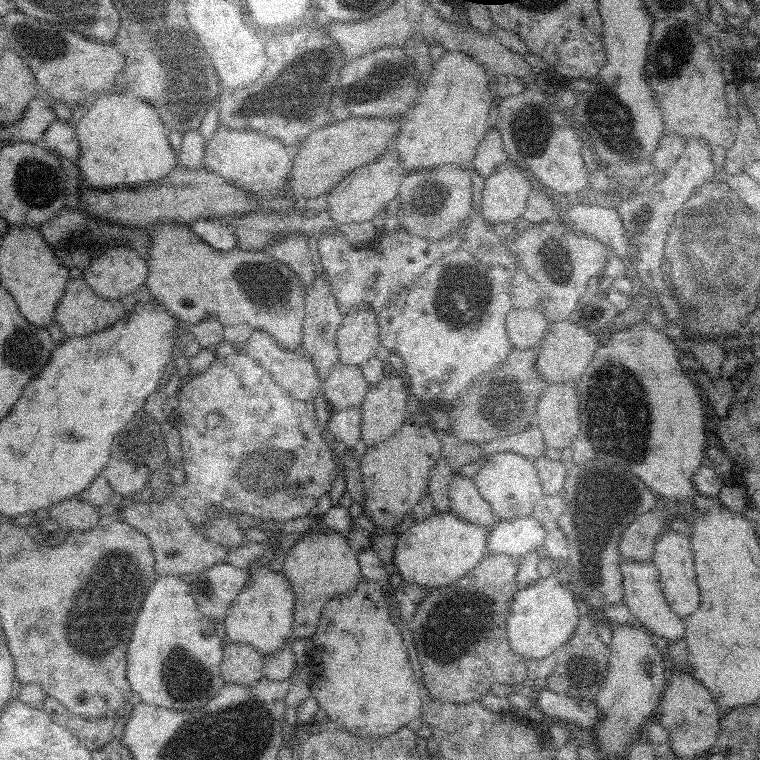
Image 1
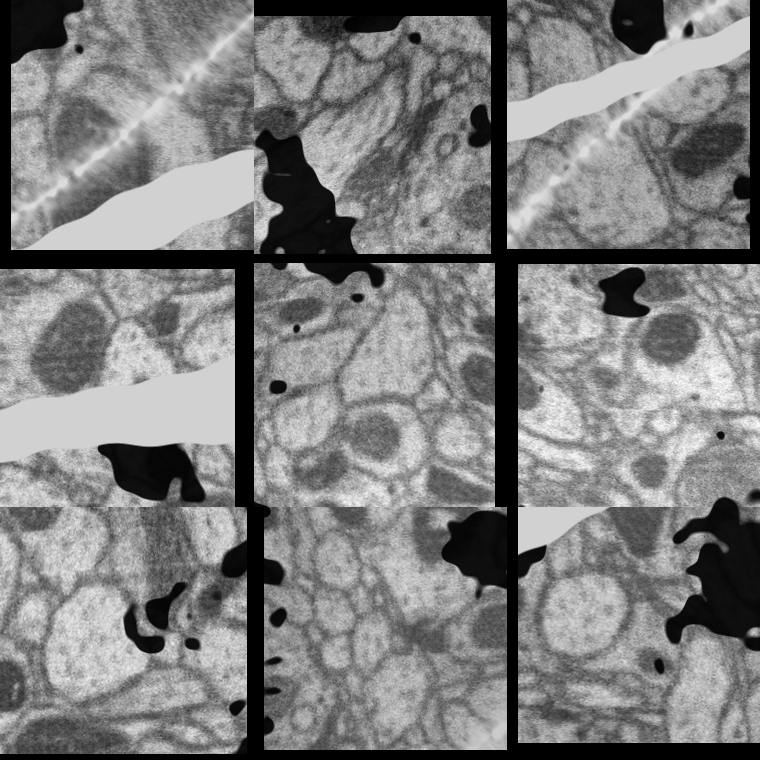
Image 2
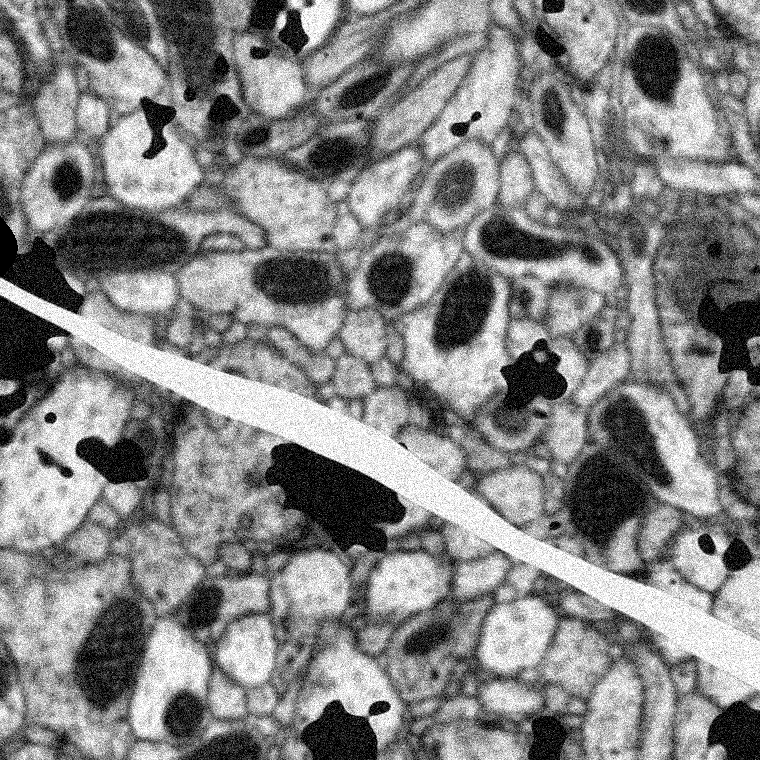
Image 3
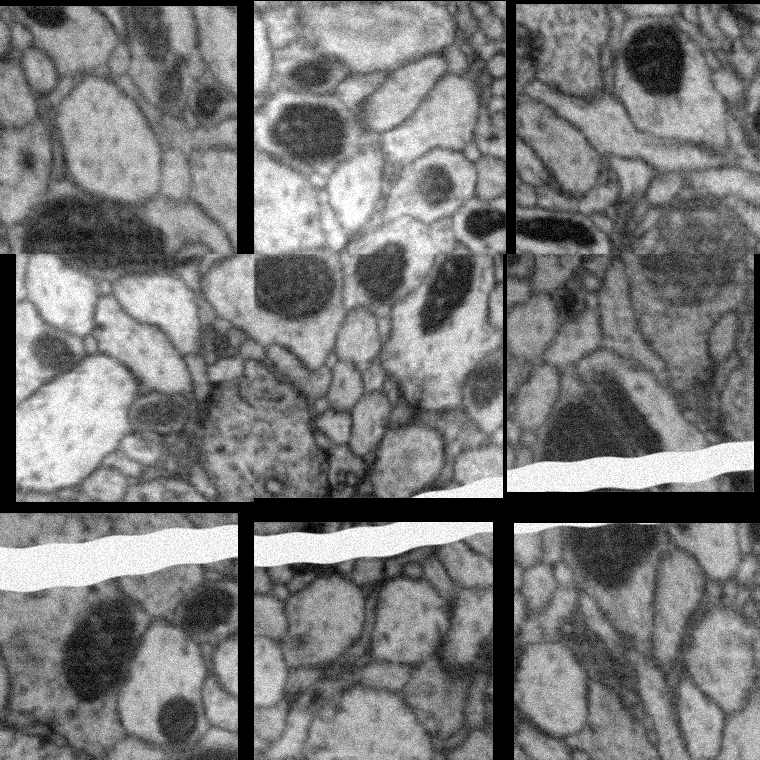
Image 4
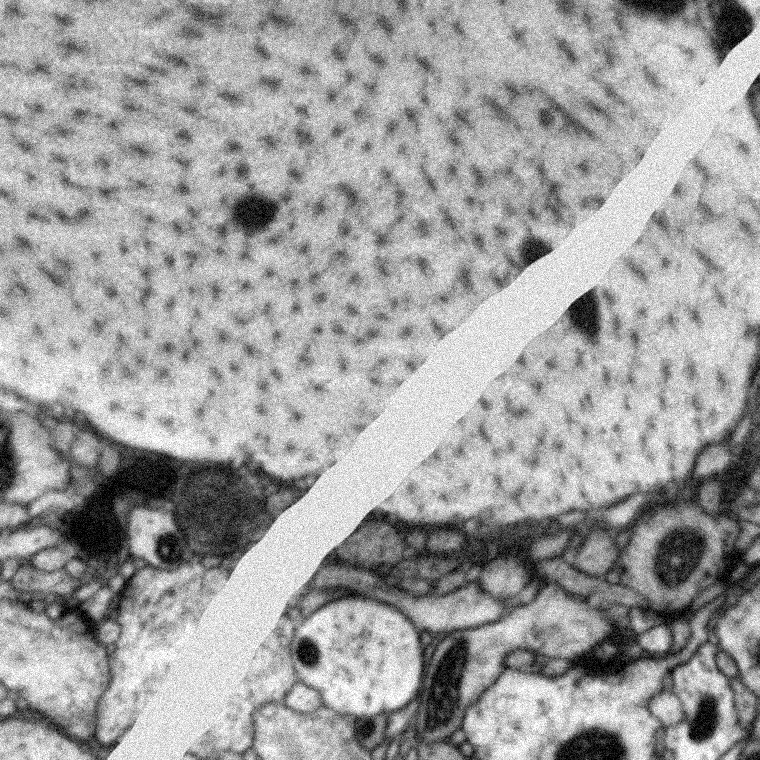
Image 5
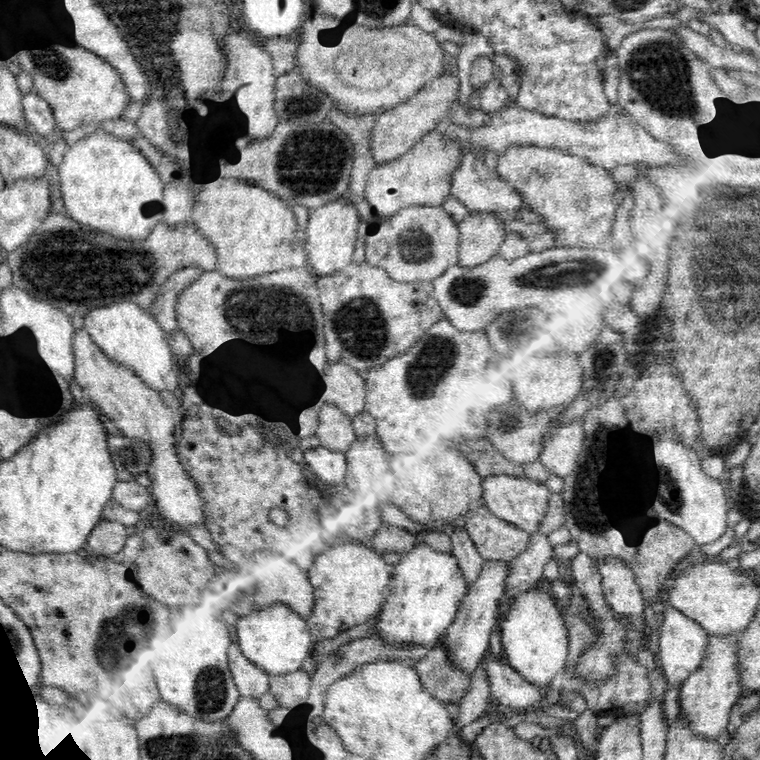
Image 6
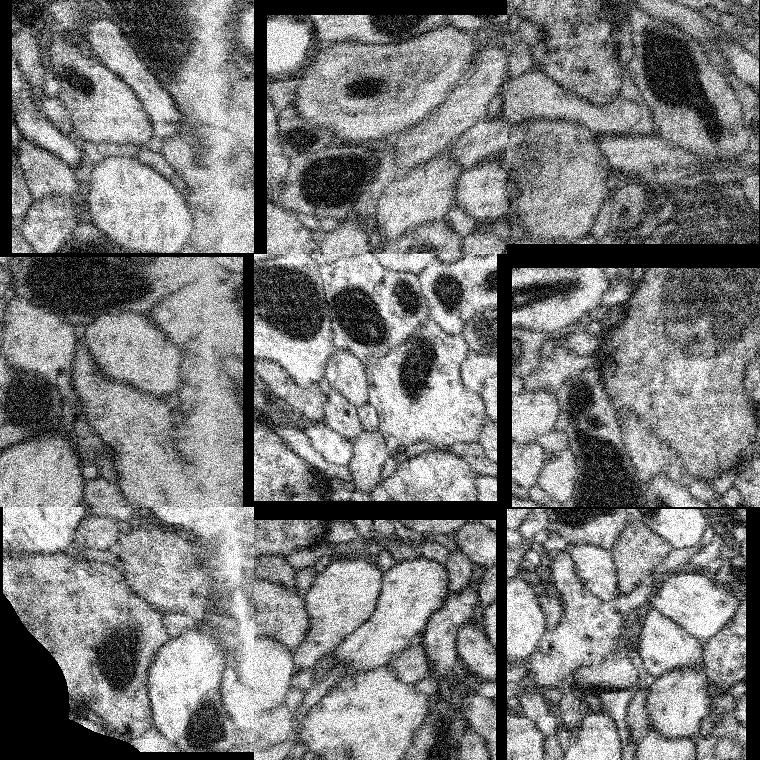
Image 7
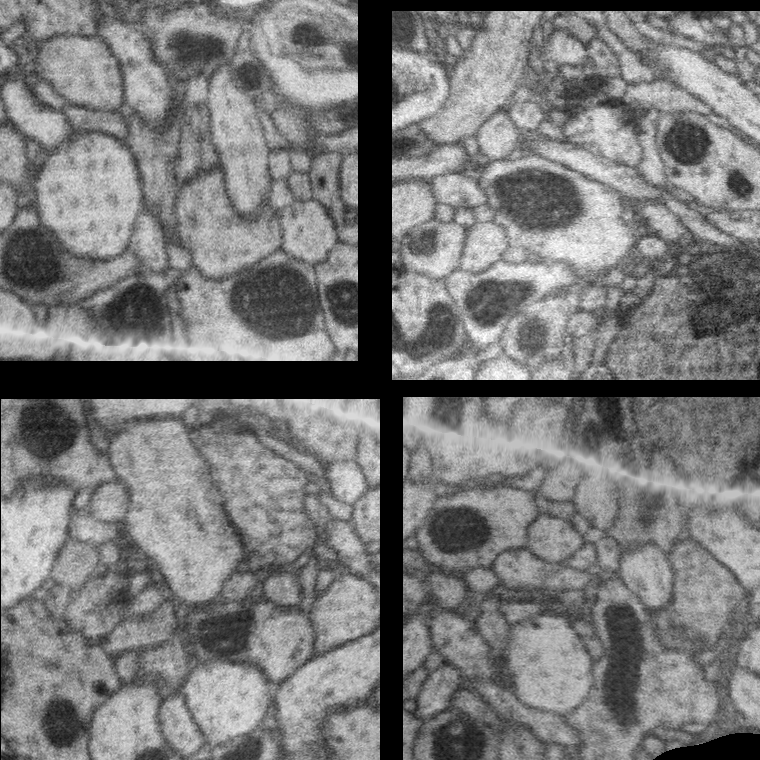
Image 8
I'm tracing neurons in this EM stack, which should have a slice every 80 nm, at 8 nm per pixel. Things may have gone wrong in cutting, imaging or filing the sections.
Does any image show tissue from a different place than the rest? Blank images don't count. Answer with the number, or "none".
5

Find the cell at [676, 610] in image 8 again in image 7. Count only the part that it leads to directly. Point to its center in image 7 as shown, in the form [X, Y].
[640, 550]

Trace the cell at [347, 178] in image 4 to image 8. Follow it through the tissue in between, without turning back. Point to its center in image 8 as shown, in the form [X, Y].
[308, 230]

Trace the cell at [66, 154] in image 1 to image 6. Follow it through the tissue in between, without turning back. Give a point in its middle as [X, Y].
[40, 116]

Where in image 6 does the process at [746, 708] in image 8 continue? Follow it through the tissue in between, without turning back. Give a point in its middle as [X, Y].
[680, 642]

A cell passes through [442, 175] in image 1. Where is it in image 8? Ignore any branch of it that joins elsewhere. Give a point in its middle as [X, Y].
[435, 247]

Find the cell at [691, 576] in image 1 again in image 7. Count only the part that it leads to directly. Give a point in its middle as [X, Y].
[692, 598]

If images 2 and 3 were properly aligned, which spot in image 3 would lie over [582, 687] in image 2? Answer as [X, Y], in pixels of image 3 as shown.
[512, 693]

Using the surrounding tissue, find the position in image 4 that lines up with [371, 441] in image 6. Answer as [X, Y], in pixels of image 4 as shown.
[375, 407]

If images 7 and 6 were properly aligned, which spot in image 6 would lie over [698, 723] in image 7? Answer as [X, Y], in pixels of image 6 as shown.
[723, 734]

